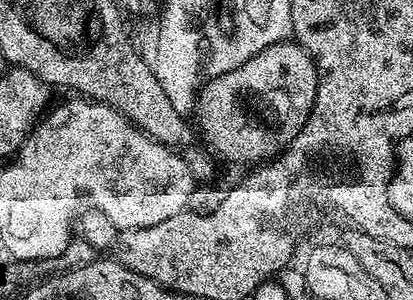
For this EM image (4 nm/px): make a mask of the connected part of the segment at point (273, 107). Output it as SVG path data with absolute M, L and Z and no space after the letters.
M292 39L274 43L266 47L266 51L258 51L254 59L246 59L242 67L234 67L234 71L211 78L199 90L194 106L194 118L196 117L195 124L198 126L199 136L200 133L204 136L203 144L217 158L225 157L236 165L255 167L270 161L288 148L288 144L306 123L308 112L314 107L317 87L316 65L312 62L310 54Z

